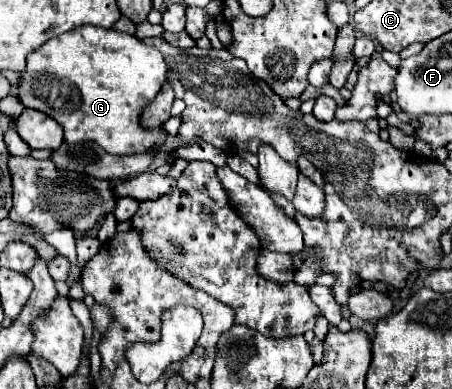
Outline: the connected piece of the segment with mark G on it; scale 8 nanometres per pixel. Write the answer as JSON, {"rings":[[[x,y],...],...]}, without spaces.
{"rings":[[[80,26],[58,38],[50,38],[50,42],[28,54],[26,68],[20,72],[16,96],[26,108],[52,116],[64,128],[66,142],[96,142],[110,154],[142,154],[154,146],[160,130],[142,128],[140,114],[144,106],[150,104],[160,92],[164,80],[166,62],[154,46],[148,46],[136,36],[112,28],[106,30],[98,26]]]}

